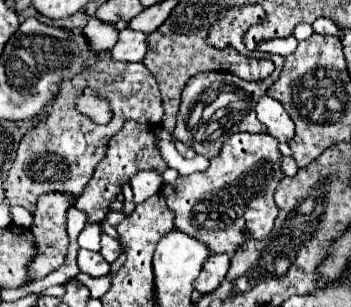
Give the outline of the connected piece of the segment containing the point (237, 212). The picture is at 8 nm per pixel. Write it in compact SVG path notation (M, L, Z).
M234 133L222 143L220 155L210 161L208 171L178 177L174 183L162 187L162 195L166 197L166 203L174 213L174 229L182 233L190 233L190 237L202 241L210 249L210 253L234 255L236 249L248 237L254 237L256 241L266 241L266 237L270 235L274 227L274 219L278 217L278 205L274 203L272 193L280 179L282 179L282 171L280 171L278 141L266 133L260 135Z

